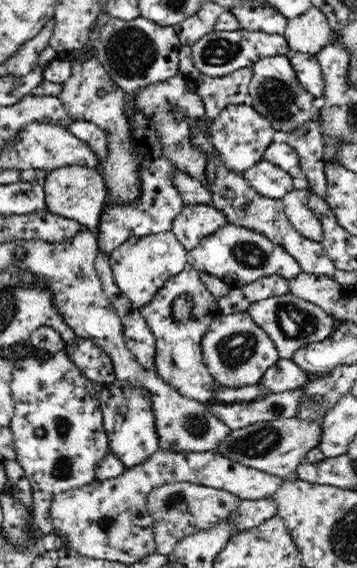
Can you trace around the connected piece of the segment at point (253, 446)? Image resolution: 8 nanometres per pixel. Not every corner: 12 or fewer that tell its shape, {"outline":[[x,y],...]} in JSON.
{"outline":[[322,421],[231,430],[215,451],[285,479],[318,447]]}

